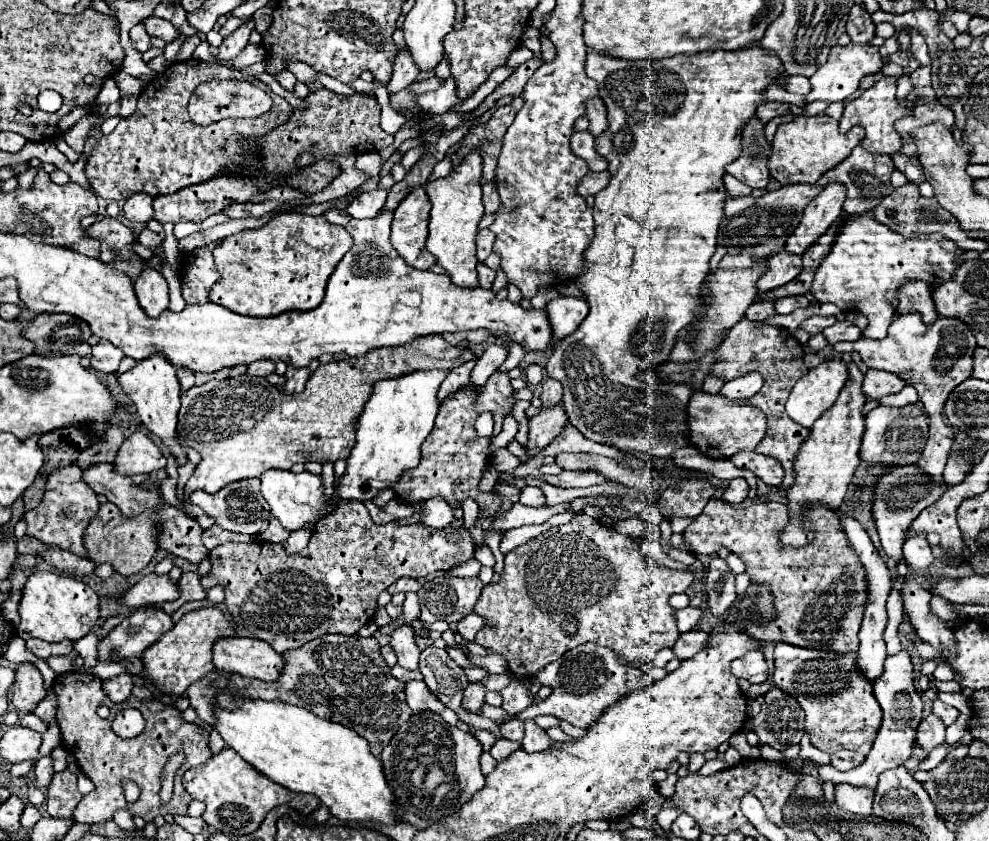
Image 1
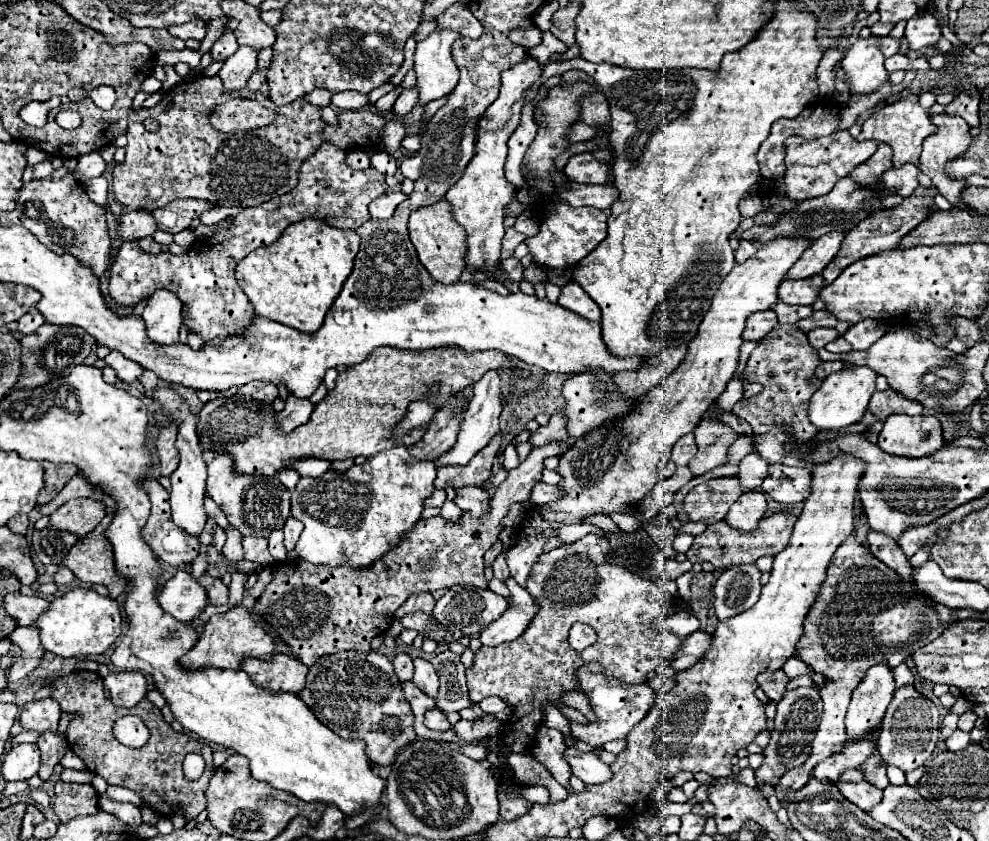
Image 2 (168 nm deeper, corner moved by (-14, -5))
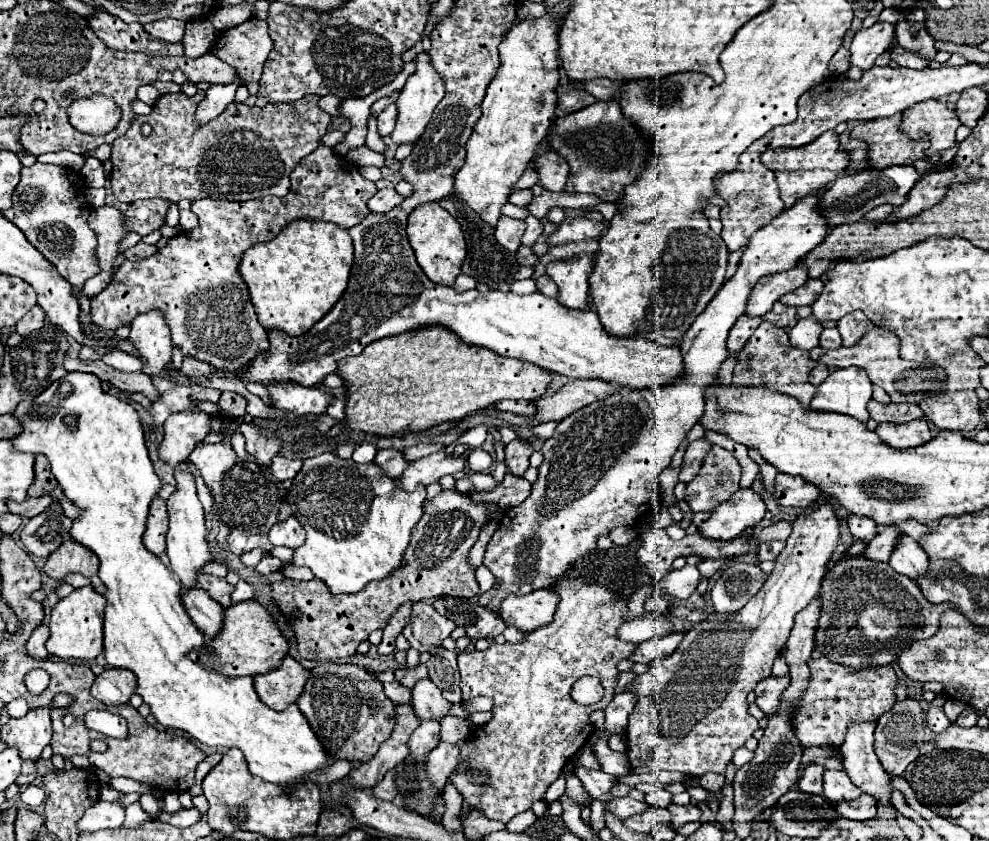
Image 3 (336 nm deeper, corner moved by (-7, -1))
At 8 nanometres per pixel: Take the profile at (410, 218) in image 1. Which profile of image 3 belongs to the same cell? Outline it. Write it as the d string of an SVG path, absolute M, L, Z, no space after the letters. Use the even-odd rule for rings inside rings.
M429 202L429 204L415 208L409 214L407 236L409 236L411 248L415 252L419 266L423 268L425 276L431 282L437 282L441 286L453 286L455 278L461 274L461 266L463 266L463 260L467 254L465 236L463 236L459 222L445 208L441 208L439 202Z

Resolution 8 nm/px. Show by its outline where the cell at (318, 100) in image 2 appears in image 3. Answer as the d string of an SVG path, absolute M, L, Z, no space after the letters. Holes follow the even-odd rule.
M323 96L323 98L321 98L321 102L319 102L319 106L321 106L325 112L329 112L331 116L339 116L341 100L339 100L337 96Z

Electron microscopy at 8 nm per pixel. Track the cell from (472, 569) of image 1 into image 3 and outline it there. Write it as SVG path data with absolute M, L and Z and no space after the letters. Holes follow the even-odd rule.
M483 564L476 570L475 576L479 584L477 596L480 597L493 587L495 579L491 571Z

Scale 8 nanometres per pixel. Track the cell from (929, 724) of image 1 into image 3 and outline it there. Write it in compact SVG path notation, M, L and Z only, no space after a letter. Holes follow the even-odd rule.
M947 700L945 706L943 706L943 710L945 710L945 714L947 714L947 718L949 718L951 722L955 722L957 716L959 716L965 708L967 708L967 706L961 704L961 700Z

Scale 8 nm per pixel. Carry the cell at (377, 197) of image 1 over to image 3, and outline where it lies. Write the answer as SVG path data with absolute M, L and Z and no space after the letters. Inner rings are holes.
M389 186L389 188L379 190L379 192L367 202L367 206L369 206L371 212L389 212L389 210L395 208L397 204L401 204L401 200L405 200L405 198L399 196L393 186Z

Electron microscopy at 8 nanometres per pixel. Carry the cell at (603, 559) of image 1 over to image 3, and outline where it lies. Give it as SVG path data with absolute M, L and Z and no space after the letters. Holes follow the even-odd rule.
M571 570L555 580L555 584L561 586L557 588L561 602L551 624L529 632L527 638L519 644L491 642L485 652L473 650L471 654L461 652L457 656L463 700L475 696L493 698L493 718L487 724L475 728L471 740L457 742L457 746L461 748L459 762L467 762L467 772L453 770L449 776L449 782L463 796L459 818L467 816L471 810L479 810L489 820L501 820L507 824L519 812L531 810L533 802L543 800L547 788L557 780L565 762L571 760L575 752L579 752L589 742L595 730L589 722L591 712L605 710L611 702L613 688L619 676L617 662L627 658L635 650L635 644L627 644L617 638L617 628L623 624L627 606L613 602L617 598L615 592L599 584L581 584L579 578L571 578L569 574ZM583 676L597 676L601 680L601 686L605 688L605 696L601 698L601 702L593 706L579 706L571 700L571 686Z

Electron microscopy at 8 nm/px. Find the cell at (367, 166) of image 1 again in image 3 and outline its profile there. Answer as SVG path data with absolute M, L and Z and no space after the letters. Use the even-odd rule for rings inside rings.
M319 146L317 152L311 152L305 156L305 160L301 160L301 164L297 164L297 168L293 168L291 190L283 198L265 196L261 200L247 202L211 198L197 200L191 204L191 212L197 216L199 226L173 236L165 248L157 250L153 256L141 262L125 260L113 274L111 284L101 294L91 298L91 324L101 330L117 330L131 324L137 314L149 312L149 308L159 310L169 324L173 346L177 346L183 356L207 362L213 368L225 368L225 372L237 372L249 364L253 356L265 356L265 352L269 352L267 330L259 324L247 292L247 284L239 274L239 260L243 252L257 242L273 240L287 224L295 220L325 220L341 228L353 228L355 224L361 224L361 220L369 214L367 200L375 196L375 192L375 184L371 180L365 180L355 166L349 166L347 158L333 154L333 150L327 146Z

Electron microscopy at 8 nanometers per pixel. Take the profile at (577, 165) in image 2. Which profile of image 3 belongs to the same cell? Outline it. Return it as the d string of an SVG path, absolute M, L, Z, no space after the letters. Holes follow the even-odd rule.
M545 152L535 158L535 172L539 176L539 186L543 186L549 192L561 192L569 176L569 166L555 152Z

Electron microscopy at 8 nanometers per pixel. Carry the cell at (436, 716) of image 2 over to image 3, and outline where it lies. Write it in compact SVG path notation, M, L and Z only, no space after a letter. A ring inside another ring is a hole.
M435 720L421 722L419 728L409 738L409 756L407 764L425 764L427 754L439 744L439 730L441 724Z

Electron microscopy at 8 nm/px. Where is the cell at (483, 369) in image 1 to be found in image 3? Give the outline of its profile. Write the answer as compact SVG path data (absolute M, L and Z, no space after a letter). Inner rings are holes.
M441 450L441 452L435 452L431 456L425 456L425 458L419 458L419 460L411 462L403 470L403 474L395 480L397 480L397 486L401 490L413 492L417 486L433 484L445 474L455 474L455 472L463 470L463 464L465 464L465 454L459 456L457 460L453 460L451 454Z

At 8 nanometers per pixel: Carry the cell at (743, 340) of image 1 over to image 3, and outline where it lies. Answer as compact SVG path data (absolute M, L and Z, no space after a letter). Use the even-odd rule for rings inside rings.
M761 322L759 328L753 332L745 348L739 352L739 362L735 366L733 384L735 386L765 386L777 392L785 392L789 396L795 396L805 408L809 406L815 386L809 386L809 372L815 368L817 362L809 358L805 350L797 350L789 344L789 336L783 328L777 328L769 322Z

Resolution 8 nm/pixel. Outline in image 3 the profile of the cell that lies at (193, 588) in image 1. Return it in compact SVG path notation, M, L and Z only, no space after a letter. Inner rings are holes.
M199 576L199 588L203 588L213 600L217 600L223 608L229 608L231 602L231 592L235 590L235 586L231 586L225 578L217 578L217 576Z

